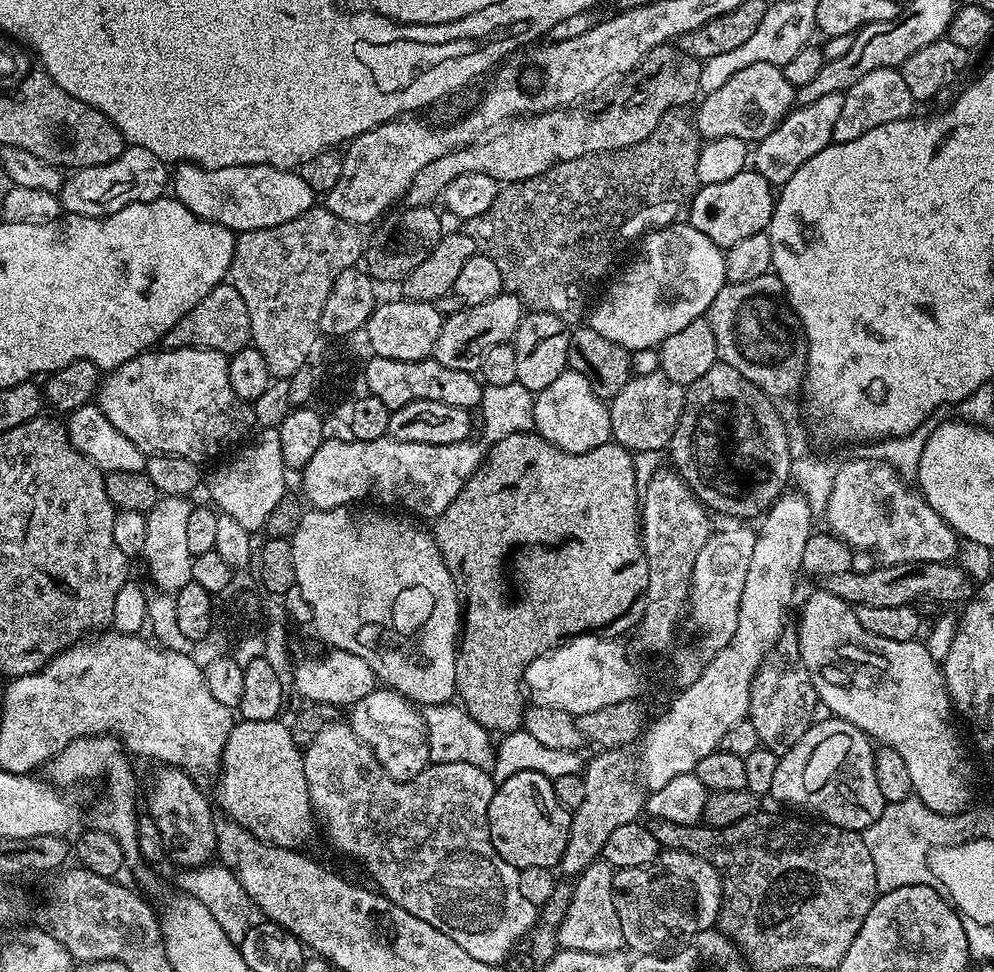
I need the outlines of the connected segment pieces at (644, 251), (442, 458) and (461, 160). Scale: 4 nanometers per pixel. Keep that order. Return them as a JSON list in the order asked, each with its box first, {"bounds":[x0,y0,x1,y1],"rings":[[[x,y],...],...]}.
[{"bounds":[586,222,726,349],"rings":[[[690,222],[653,228],[639,241],[639,248],[636,261],[611,286],[609,302],[593,307],[587,313],[586,324],[623,348],[659,349],[670,334],[701,319],[718,298],[718,290],[726,283],[724,252]]]},{"bounds":[300,438,486,518],"rings":[[[328,438],[322,446],[318,446],[318,454],[314,454],[314,458],[310,458],[310,462],[304,465],[302,469],[304,477],[301,478],[300,484],[304,487],[304,496],[312,508],[343,508],[355,505],[355,500],[377,500],[380,503],[377,505],[391,506],[405,513],[413,512],[408,513],[413,517],[435,518],[442,514],[442,510],[446,510],[446,506],[450,506],[450,502],[454,502],[454,498],[458,498],[462,486],[466,486],[466,482],[480,468],[486,452],[474,441],[475,439],[469,438],[446,446],[434,446],[426,442],[398,442],[391,438],[370,442],[351,438],[345,440]]]},{"bounds":[403,42,701,208],"rings":[[[669,42],[654,46],[638,62],[638,66],[615,85],[617,88],[609,94],[608,101],[601,108],[580,108],[584,106],[555,108],[537,116],[517,118],[503,130],[497,131],[487,138],[477,139],[475,144],[468,144],[465,148],[455,148],[450,154],[442,154],[442,158],[436,158],[434,162],[430,162],[430,166],[426,166],[414,176],[408,187],[408,192],[403,198],[403,207],[427,208],[435,205],[438,197],[443,193],[444,187],[450,182],[454,182],[454,178],[467,172],[486,174],[501,185],[513,184],[519,180],[534,178],[562,162],[577,160],[579,156],[592,158],[597,154],[611,154],[620,152],[624,148],[632,148],[638,142],[650,138],[650,134],[654,134],[654,130],[658,126],[658,122],[662,122],[662,114],[666,114],[666,110],[691,105],[701,95],[700,65],[701,61],[686,54],[675,43]]]}]

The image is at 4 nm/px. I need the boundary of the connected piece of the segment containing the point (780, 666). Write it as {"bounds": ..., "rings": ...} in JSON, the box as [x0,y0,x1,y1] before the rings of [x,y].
{"bounds":[746,634,818,757],"rings":[[[792,634],[781,635],[772,651],[760,663],[760,669],[752,677],[752,693],[750,694],[750,706],[746,719],[754,726],[761,745],[769,748],[776,756],[781,757],[796,745],[798,738],[802,738],[802,734],[806,734],[806,730],[814,722],[814,717],[817,715],[817,713],[815,714],[816,708],[818,709],[816,688],[812,685],[812,679],[804,668],[804,663],[800,661],[800,648],[796,645],[796,637]]]}

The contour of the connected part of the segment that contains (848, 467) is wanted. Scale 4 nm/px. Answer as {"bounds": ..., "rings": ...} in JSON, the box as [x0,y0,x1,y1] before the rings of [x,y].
{"bounds":[827,458,962,564],"rings":[[[879,458],[848,460],[835,469],[830,496],[836,496],[836,512],[827,523],[849,548],[871,552],[880,564],[952,562],[962,544],[958,535],[924,500],[905,477]]]}

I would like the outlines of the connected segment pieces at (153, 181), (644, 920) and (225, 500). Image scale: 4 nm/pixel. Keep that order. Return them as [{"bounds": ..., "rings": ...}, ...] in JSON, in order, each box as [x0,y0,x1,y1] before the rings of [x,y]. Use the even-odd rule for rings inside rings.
[{"bounds":[58,146,170,216],"rings":[[[139,146],[125,147],[114,162],[106,162],[102,166],[86,166],[77,168],[64,180],[64,185],[58,188],[60,207],[69,216],[109,216],[131,204],[149,204],[152,200],[161,199],[170,188],[170,168],[165,161],[158,159],[150,150]]]},{"bounds":[612,850,722,954],"rings":[[[664,850],[661,851],[660,856],[654,861],[650,862],[646,866],[630,866],[629,868],[618,868],[613,871],[612,874],[612,893],[614,894],[614,906],[618,910],[618,922],[622,922],[622,934],[624,935],[624,943],[627,945],[627,947],[630,949],[631,947],[633,948],[633,953],[636,954],[660,954],[665,951],[664,948],[667,946],[667,944],[672,944],[675,942],[675,940],[680,940],[683,938],[683,936],[692,936],[692,938],[699,937],[701,932],[706,932],[709,931],[719,921],[720,919],[720,897],[722,895],[722,885],[720,882],[720,875],[714,870],[714,866],[710,862],[706,862],[703,860],[701,856],[695,856],[694,854],[690,854],[689,852],[674,852],[671,850]]]},{"bounds":[204,428,288,533],"rings":[[[260,428],[230,460],[212,471],[204,482],[209,500],[223,515],[234,518],[250,533],[257,533],[279,506],[286,492],[288,469],[282,458],[277,428]]]}]

